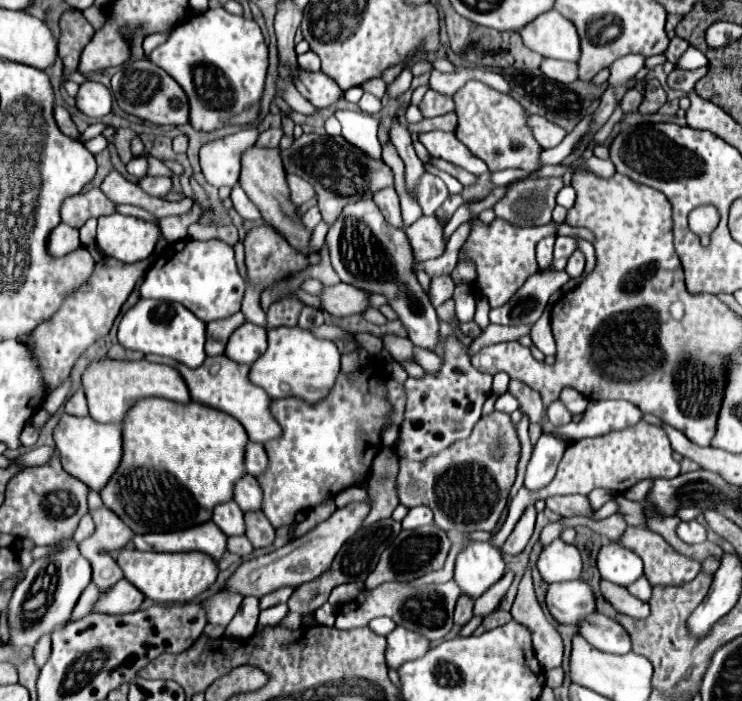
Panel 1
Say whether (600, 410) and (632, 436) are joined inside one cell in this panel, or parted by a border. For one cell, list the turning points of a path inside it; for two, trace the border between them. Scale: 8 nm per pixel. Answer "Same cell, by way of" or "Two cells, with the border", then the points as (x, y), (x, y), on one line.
Two cells, with the border (568, 443), (585, 438), (601, 437), (613, 432), (613, 430), (622, 430), (626, 429), (626, 427), (636, 426), (636, 423), (639, 423), (645, 417)

